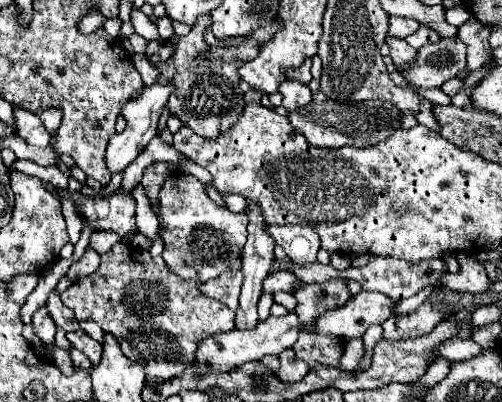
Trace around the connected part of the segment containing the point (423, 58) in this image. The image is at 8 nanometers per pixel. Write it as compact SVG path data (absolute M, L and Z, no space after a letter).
M440 39L434 45L418 49L408 69L400 69L400 75L408 85L420 89L442 87L444 81L466 69L466 45L460 39Z

